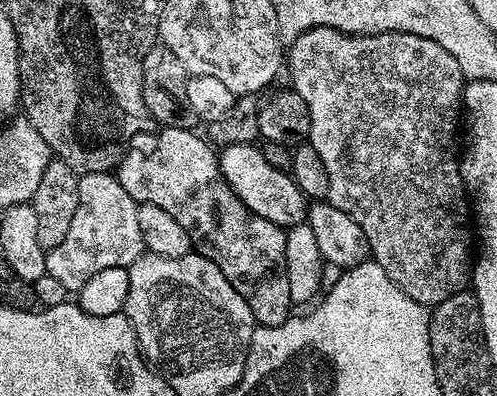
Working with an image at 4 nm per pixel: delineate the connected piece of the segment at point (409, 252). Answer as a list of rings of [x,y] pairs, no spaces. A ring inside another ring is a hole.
[[[313,27],[305,31],[296,41],[290,42],[285,53],[285,69],[291,72],[290,88],[295,90],[301,99],[305,99],[305,107],[309,107],[311,135],[309,143],[321,160],[325,163],[325,171],[329,175],[329,195],[326,200],[333,207],[345,211],[367,240],[367,248],[374,264],[380,265],[383,273],[389,277],[392,286],[402,296],[413,299],[416,305],[434,307],[441,304],[449,295],[462,293],[468,288],[469,274],[473,268],[473,229],[467,226],[469,221],[469,194],[463,188],[463,176],[459,170],[461,149],[455,146],[455,132],[461,125],[461,102],[465,78],[461,67],[457,67],[457,59],[445,51],[445,47],[433,43],[433,39],[421,39],[421,35],[408,33],[342,33],[333,27]]]

